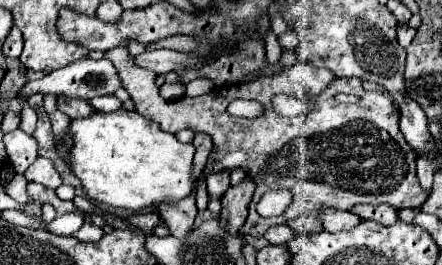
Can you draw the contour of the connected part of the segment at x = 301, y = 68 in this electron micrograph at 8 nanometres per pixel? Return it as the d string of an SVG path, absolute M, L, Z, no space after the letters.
M295 64L289 70L289 74L297 84L301 84L307 90L311 100L315 100L317 94L321 94L321 90L325 90L325 86L335 78L329 70L315 68L311 64Z

